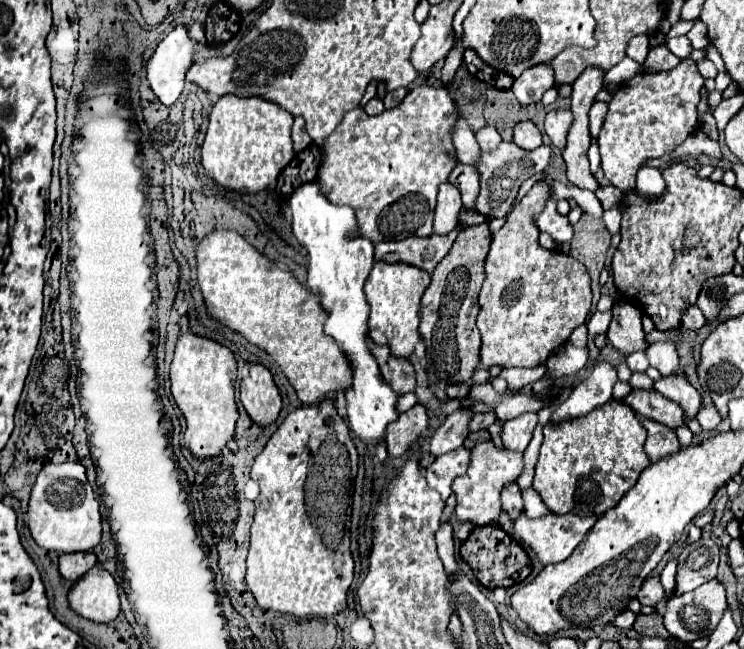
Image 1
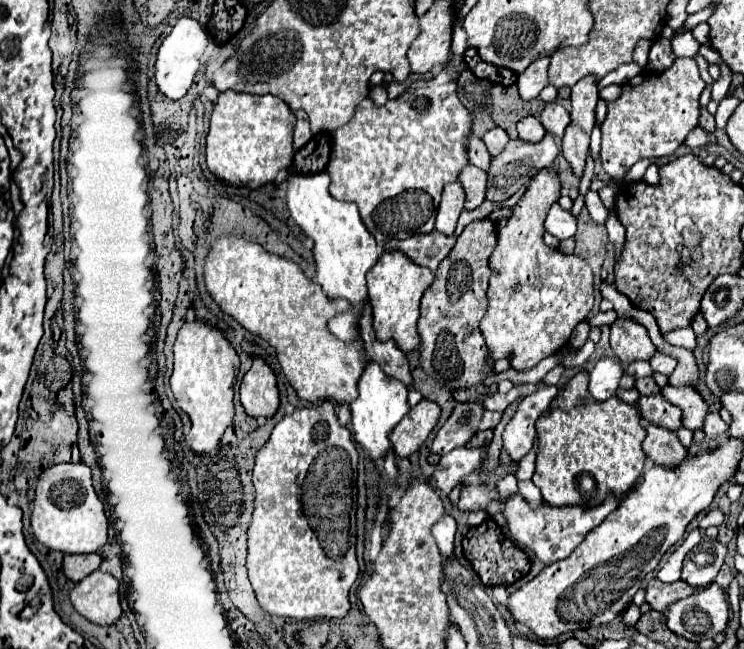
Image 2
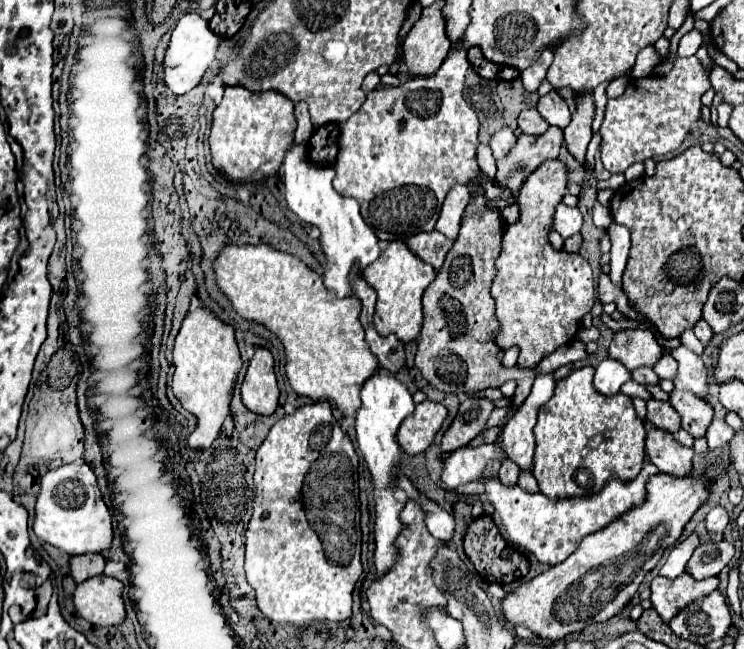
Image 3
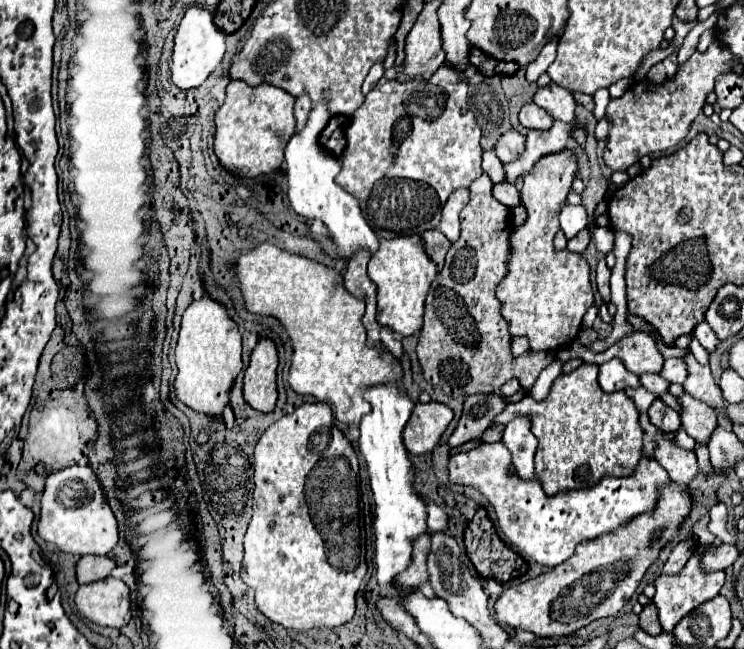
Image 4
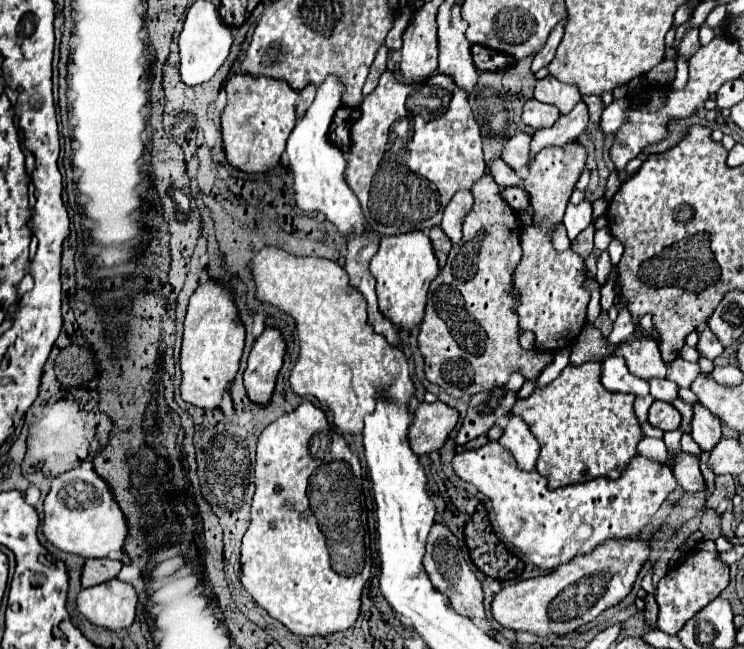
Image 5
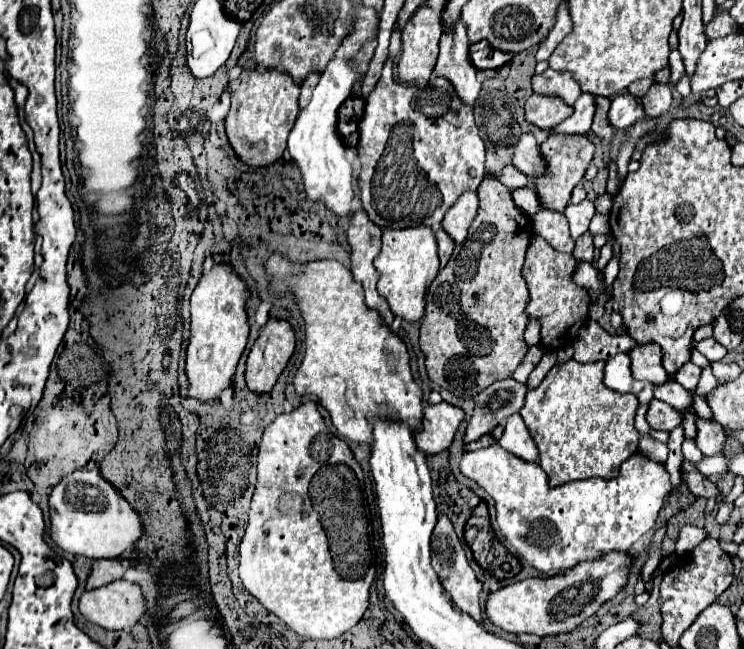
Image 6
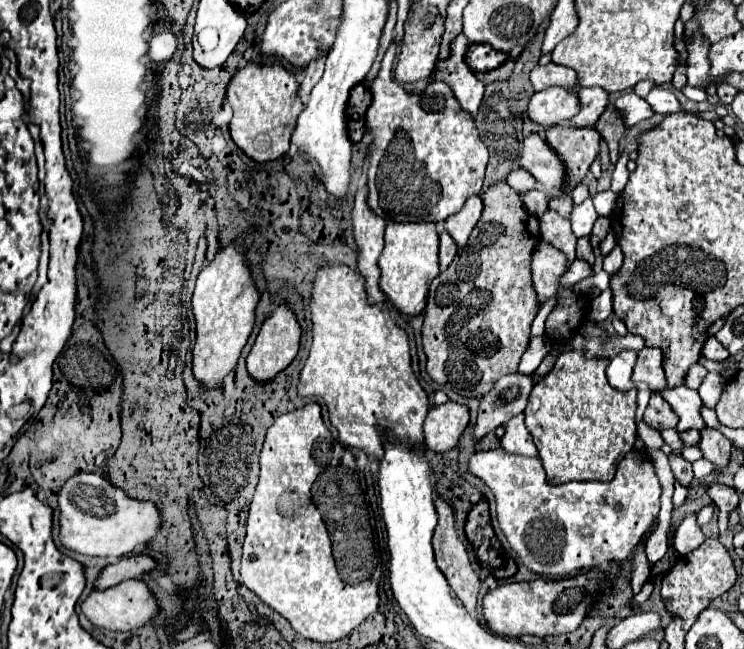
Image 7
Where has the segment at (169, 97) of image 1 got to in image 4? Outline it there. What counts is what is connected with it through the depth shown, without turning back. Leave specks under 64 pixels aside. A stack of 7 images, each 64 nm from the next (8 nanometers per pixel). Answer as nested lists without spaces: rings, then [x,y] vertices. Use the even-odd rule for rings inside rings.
[[[200,6],[188,8],[174,34],[174,50],[170,62],[170,76],[174,86],[178,86],[180,90],[198,88],[222,62],[224,52],[226,52],[226,36],[224,32],[220,32],[220,28],[216,28],[214,14]]]

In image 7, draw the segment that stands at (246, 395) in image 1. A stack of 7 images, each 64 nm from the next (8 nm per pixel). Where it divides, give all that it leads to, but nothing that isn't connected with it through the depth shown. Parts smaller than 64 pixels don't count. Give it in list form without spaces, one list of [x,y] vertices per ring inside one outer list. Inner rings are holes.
[[[278,306],[270,318],[266,318],[266,322],[260,328],[260,334],[246,358],[246,368],[248,374],[252,376],[254,382],[258,384],[266,384],[270,382],[278,372],[282,372],[296,356],[300,346],[300,326],[292,314],[292,310],[288,310],[286,306]]]

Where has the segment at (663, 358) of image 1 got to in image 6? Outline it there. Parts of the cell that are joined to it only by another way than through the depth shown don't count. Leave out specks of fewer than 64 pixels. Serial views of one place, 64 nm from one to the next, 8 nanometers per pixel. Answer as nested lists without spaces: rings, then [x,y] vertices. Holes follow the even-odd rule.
[[[688,362],[688,364],[684,364],[684,368],[680,368],[680,372],[676,372],[674,380],[678,384],[682,384],[686,390],[696,390],[696,384],[700,380],[700,372],[702,372],[700,366]]]

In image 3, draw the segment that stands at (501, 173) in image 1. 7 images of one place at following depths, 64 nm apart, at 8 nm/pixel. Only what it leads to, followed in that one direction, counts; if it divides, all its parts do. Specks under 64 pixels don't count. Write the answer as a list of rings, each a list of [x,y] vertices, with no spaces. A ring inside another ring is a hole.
[[[548,128],[542,136],[520,134],[512,152],[508,152],[504,160],[496,162],[494,184],[516,192],[542,162],[554,160],[558,156],[562,140],[564,136],[560,128]]]

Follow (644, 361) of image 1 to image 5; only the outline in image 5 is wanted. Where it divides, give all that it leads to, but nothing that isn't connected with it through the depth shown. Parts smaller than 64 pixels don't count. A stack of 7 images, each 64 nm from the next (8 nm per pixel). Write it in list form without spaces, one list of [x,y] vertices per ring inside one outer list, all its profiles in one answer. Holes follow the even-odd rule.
[[[662,378],[662,380],[648,380],[650,384],[650,394],[656,398],[656,400],[664,400],[664,402],[672,402],[674,398],[678,398],[676,390],[678,386],[672,384],[670,380]]]

